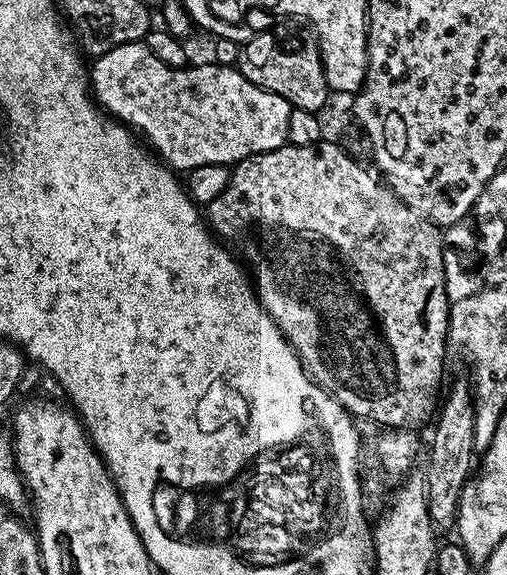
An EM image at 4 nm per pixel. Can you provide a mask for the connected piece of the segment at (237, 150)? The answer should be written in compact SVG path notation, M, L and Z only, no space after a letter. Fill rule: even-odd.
M137 41L115 45L94 61L89 85L96 102L110 116L142 134L146 144L176 171L209 163L231 167L249 155L288 144L291 105L281 95L249 83L238 68L210 63L174 69Z

